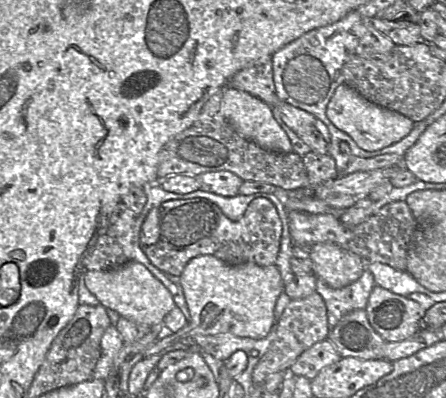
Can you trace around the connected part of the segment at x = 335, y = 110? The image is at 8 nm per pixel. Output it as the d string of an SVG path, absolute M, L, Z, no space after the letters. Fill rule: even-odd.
M345 83L336 88L327 105L326 114L339 130L349 135L365 151L376 151L397 143L411 132L415 124L411 119L396 111L368 101Z

